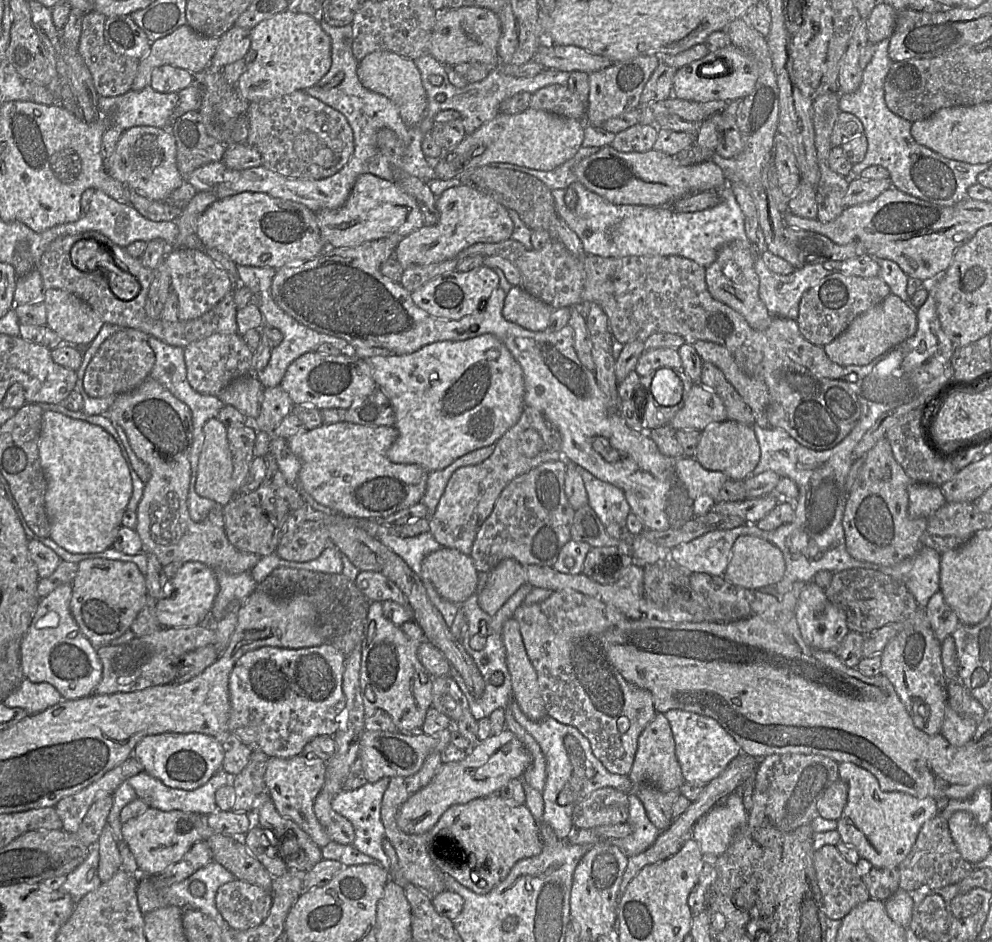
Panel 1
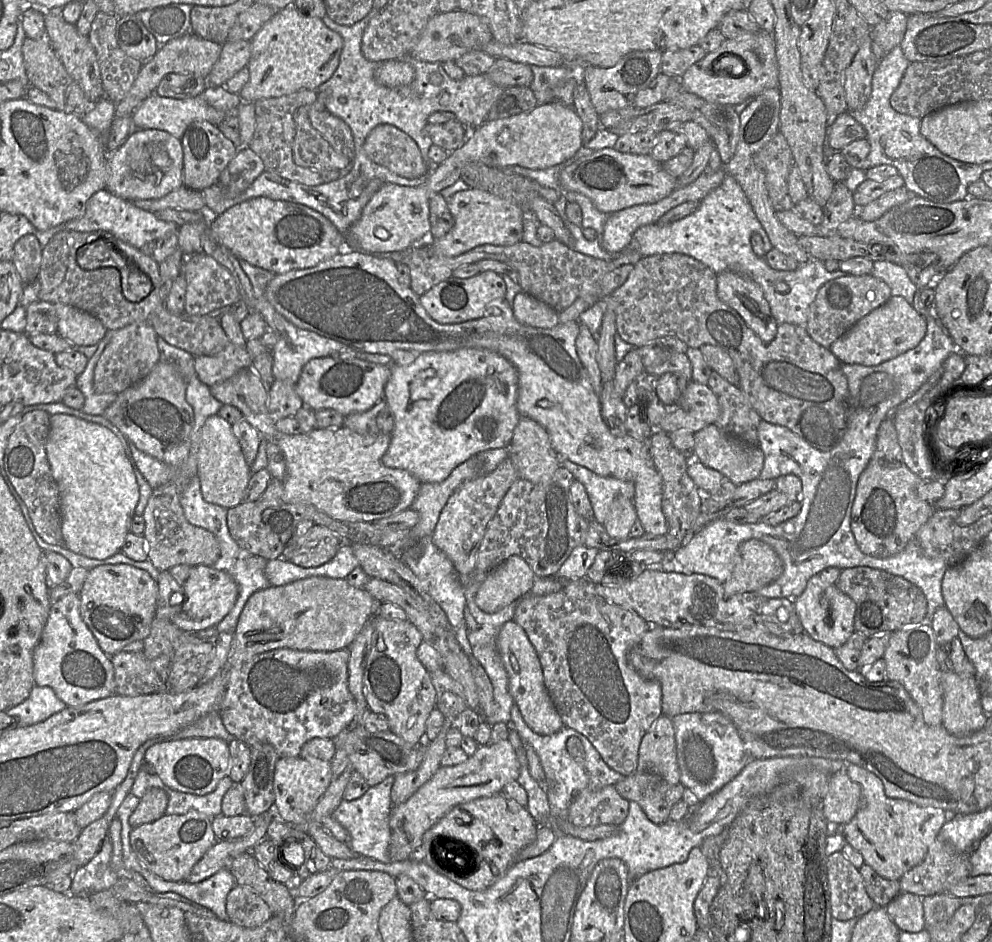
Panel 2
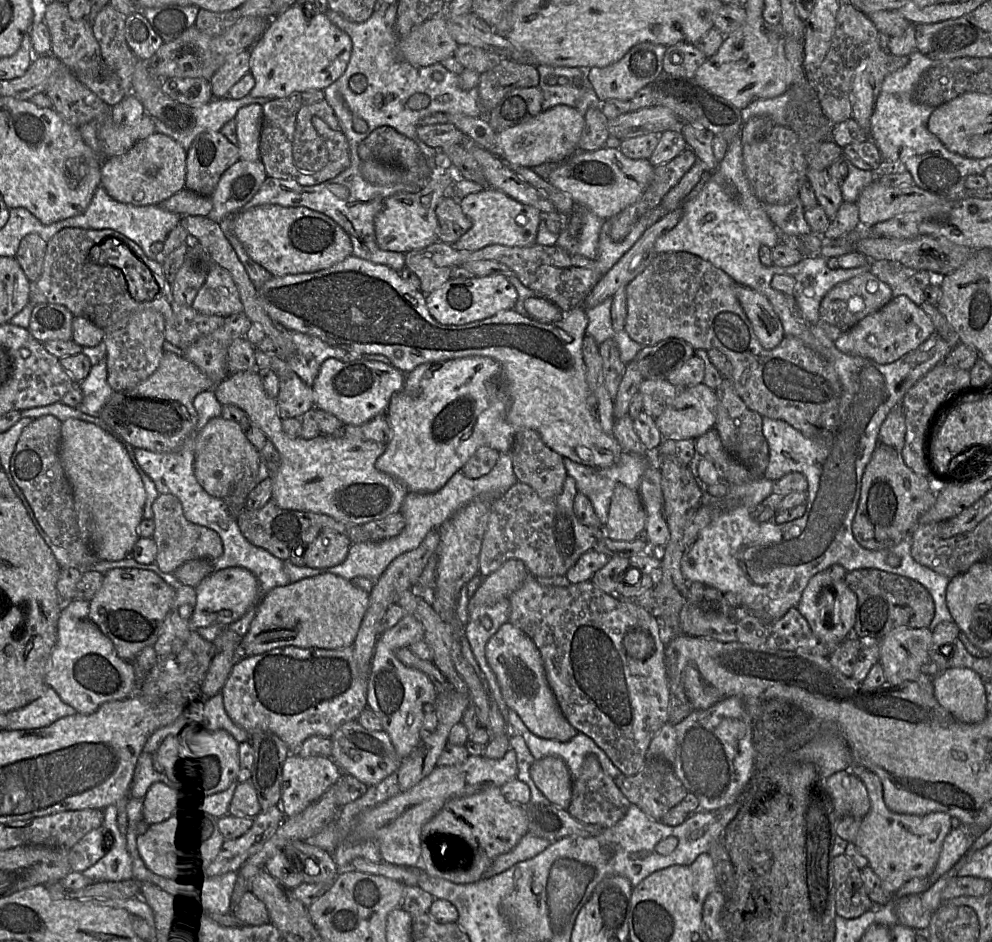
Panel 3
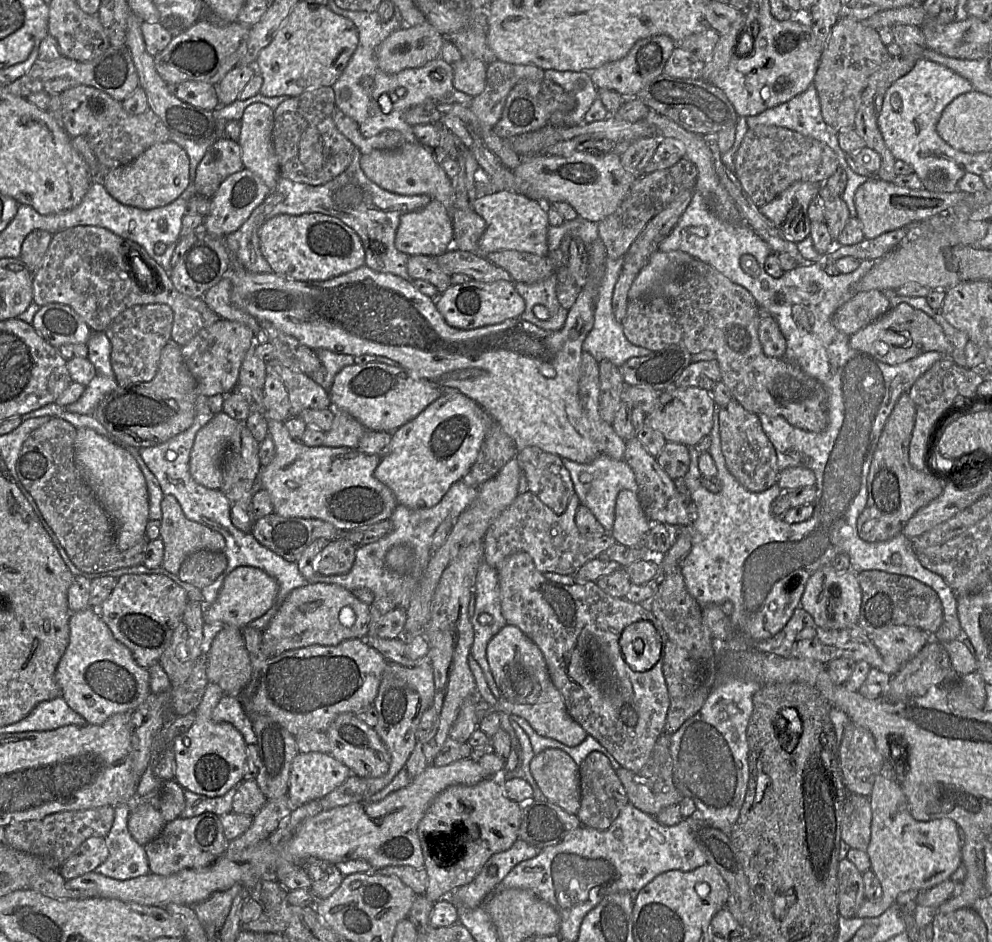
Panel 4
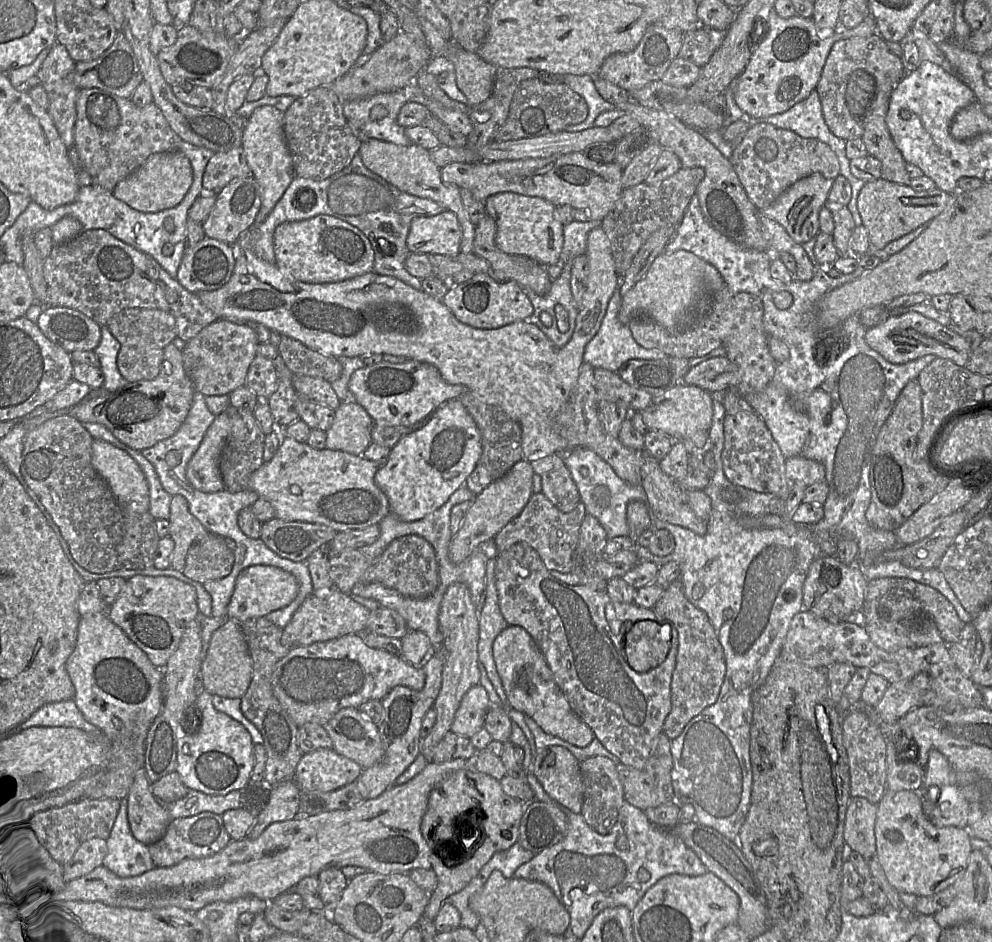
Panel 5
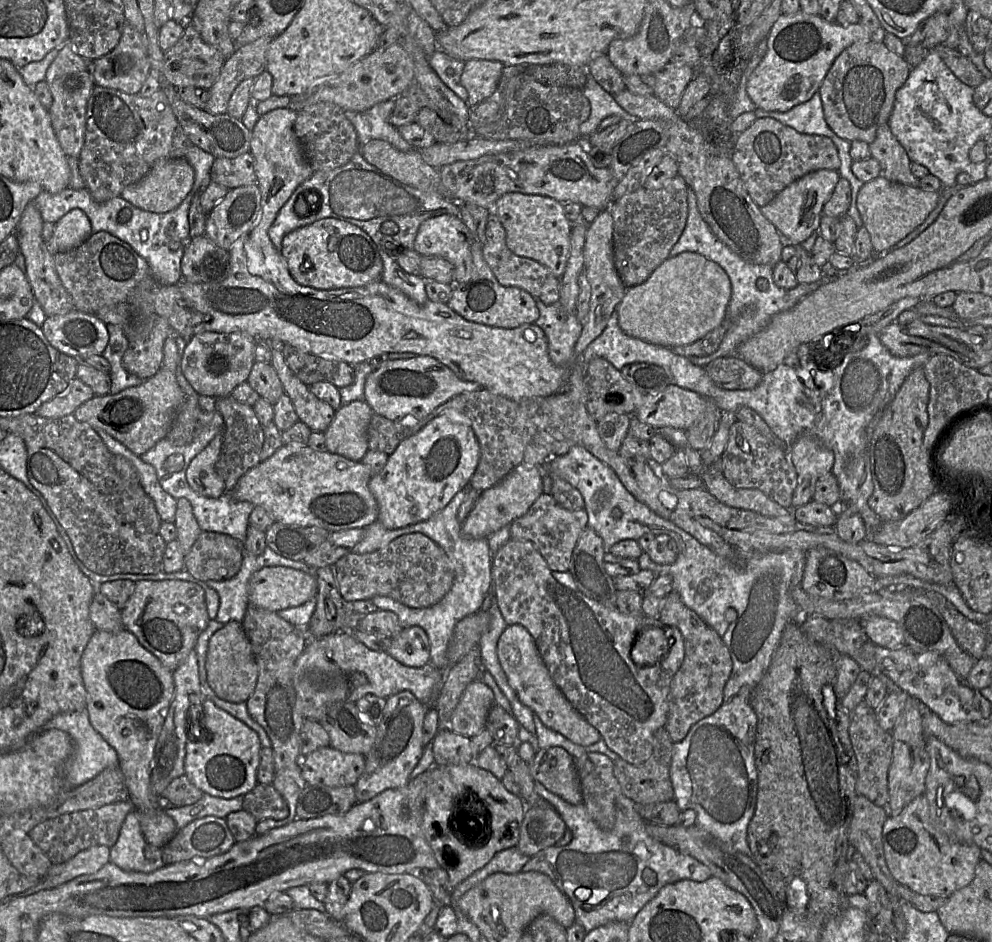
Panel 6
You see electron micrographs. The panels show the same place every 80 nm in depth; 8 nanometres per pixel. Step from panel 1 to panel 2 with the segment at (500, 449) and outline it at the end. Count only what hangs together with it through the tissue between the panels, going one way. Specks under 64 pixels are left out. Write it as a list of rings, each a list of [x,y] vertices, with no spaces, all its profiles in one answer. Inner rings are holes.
[[[507,458],[492,472],[463,482],[449,497],[430,540],[451,560],[460,576],[474,575],[477,553],[487,526],[503,496],[518,478],[511,459]]]

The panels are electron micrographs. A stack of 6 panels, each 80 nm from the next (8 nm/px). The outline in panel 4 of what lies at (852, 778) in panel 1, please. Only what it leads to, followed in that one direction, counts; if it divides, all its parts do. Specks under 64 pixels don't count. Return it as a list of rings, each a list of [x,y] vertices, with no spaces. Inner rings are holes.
[[[887,773],[876,776],[869,796],[872,821],[871,839],[866,850],[870,858],[871,870],[876,874],[882,885],[883,894],[878,900],[867,900],[859,907],[856,917],[877,917],[885,912],[897,899],[900,893],[909,890],[925,891],[951,879],[953,873],[962,864],[962,831],[957,823],[949,818],[931,821],[919,821],[913,818],[908,810],[907,799],[899,782]]]

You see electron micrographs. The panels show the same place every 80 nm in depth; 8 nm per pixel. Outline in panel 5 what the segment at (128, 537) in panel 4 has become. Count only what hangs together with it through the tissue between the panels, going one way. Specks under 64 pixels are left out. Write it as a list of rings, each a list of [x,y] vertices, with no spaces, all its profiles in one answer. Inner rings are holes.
[[[94,439],[91,463],[123,508],[149,511],[149,487],[145,474],[127,452],[106,441]]]

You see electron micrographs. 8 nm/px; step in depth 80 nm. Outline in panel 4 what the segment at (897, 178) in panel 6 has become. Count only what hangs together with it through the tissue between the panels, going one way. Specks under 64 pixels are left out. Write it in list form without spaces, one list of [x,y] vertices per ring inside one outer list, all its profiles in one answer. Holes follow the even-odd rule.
[[[891,56],[884,62],[868,79],[867,85],[861,94],[860,106],[855,116],[854,129],[862,137],[868,148],[876,151],[881,157],[881,167],[877,177],[883,181],[892,183],[896,177],[894,171],[895,157],[886,146],[882,134],[877,124],[877,118],[883,105],[883,99],[888,88],[899,78],[912,70],[917,60],[906,56]]]

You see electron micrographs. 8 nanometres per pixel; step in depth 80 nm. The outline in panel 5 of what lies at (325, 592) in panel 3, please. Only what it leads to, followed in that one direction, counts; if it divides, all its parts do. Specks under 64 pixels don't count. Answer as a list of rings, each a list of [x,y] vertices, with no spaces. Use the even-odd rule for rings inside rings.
[[[331,589],[326,597],[309,595],[296,610],[291,620],[283,627],[282,644],[293,648],[324,642],[348,634],[361,634],[367,631],[371,611],[358,603],[350,594]]]

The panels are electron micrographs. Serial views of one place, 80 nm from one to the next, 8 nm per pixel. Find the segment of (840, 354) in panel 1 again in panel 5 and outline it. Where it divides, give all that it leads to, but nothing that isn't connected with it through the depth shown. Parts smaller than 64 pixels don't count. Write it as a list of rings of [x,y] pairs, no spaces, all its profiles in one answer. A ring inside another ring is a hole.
[[[907,312],[898,316],[885,317],[877,325],[868,328],[866,343],[893,364],[905,364],[928,354],[952,360],[964,366],[972,358],[971,343],[950,328],[918,312]]]

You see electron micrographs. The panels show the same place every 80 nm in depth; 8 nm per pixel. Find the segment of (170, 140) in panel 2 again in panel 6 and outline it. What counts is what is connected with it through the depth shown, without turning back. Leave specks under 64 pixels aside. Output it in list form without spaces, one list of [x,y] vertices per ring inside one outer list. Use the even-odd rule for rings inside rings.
[[[184,158],[163,159],[156,162],[138,182],[126,186],[120,197],[133,206],[153,213],[165,213],[176,208],[194,184],[194,170]]]

